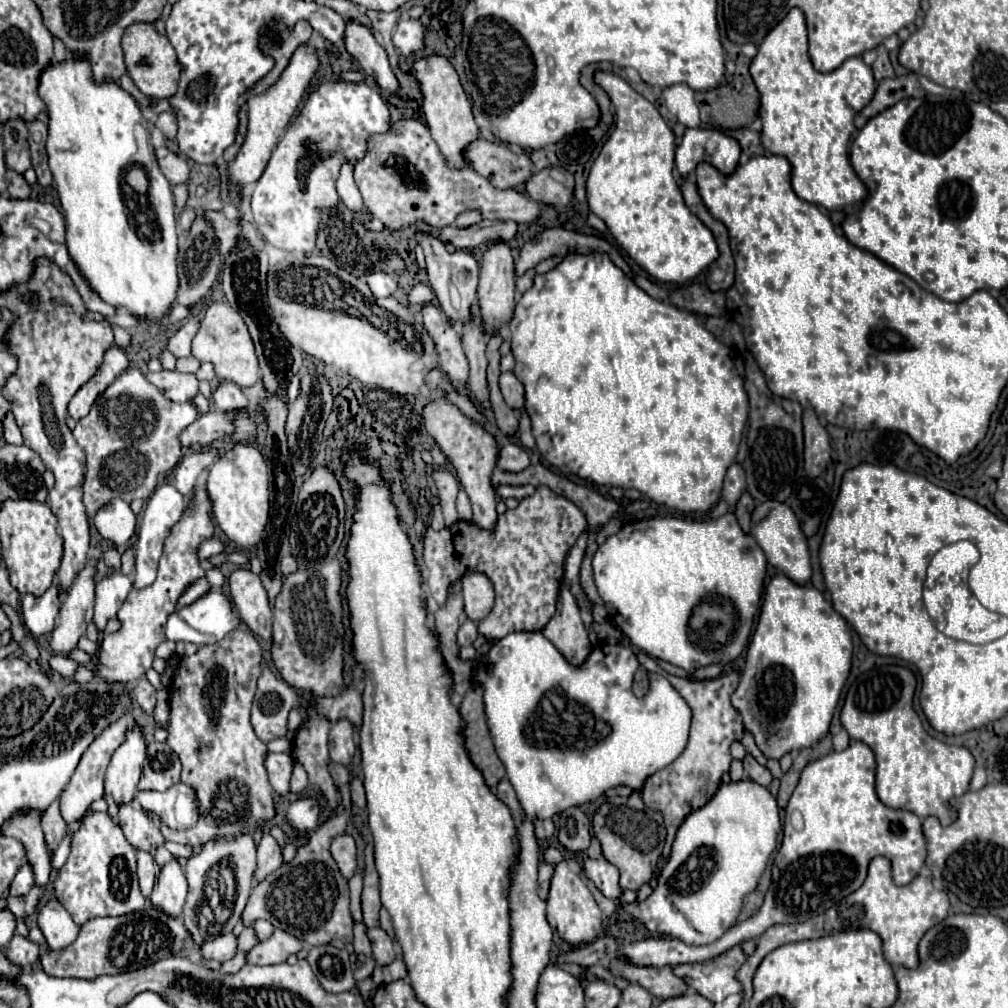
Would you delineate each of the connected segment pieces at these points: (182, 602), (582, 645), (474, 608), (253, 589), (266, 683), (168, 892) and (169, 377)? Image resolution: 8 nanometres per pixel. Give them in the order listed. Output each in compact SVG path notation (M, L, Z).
M200 578L200 580L196 580L194 584L191 584L184 594L178 600L178 608L182 608L196 602L198 598L202 598L204 594L208 594L210 592L210 582L206 580L206 578Z
M562 584L556 614L542 630L542 634L560 650L560 654L572 666L582 666L592 652L588 632L580 618L580 608L566 584Z
M468 572L462 578L462 594L466 616L472 620L482 620L494 606L494 588L486 574Z
M238 568L230 576L232 604L248 630L260 638L272 636L272 608L268 594L256 574Z
M262 662L262 670L264 672L258 680L258 690L252 702L252 726L262 742L270 742L286 734L288 712L298 704L306 704L306 700L282 678L274 676L266 662Z
M172 860L160 870L160 878L156 880L156 890L152 892L150 902L156 910L162 910L172 918L180 918L186 902L186 892L188 884L184 870L178 860Z
M160 370L160 372L150 372L146 378L172 402L192 402L200 392L194 374Z

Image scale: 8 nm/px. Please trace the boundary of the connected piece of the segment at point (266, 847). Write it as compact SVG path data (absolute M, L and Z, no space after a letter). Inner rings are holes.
M270 834L262 836L262 842L258 844L258 866L254 872L254 884L262 882L268 874L278 870L282 864L282 850L278 848L276 840Z

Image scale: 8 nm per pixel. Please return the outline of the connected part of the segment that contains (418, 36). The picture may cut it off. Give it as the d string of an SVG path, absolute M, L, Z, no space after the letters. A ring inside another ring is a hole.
M402 20L396 26L392 42L402 52L402 56L408 58L410 54L418 54L420 50L424 50L424 36L426 28L420 20Z

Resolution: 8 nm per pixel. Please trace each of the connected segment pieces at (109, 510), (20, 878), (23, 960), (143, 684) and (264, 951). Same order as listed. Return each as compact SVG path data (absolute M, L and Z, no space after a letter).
M120 498L102 506L92 518L92 522L102 534L102 538L114 542L116 546L126 544L136 530L136 516L130 510L130 506Z
M24 866L24 870L20 870L20 874L16 874L16 880L10 886L10 896L26 896L32 888L32 866Z
M14 936L6 948L6 958L20 966L22 970L28 970L36 964L36 960L40 958L40 948L36 944L32 944L30 940L26 940L24 936Z
M140 678L136 684L134 684L134 696L138 700L138 704L142 706L144 712L152 714L154 706L156 706L156 688L148 682L148 678Z
M276 930L268 940L262 940L256 948L248 952L248 964L258 964L258 966L282 964L290 954L298 954L300 950L302 950L302 940L284 930Z

